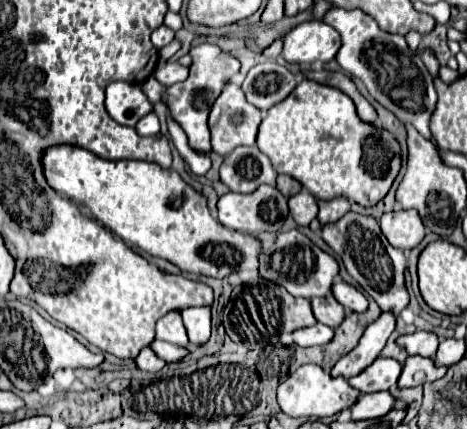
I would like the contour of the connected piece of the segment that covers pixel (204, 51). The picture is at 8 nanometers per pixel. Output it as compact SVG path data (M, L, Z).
M201 44L191 48L191 58L193 66L189 68L189 78L183 82L177 82L173 86L165 86L161 94L161 102L167 104L171 110L173 120L183 128L183 132L189 138L189 146L197 152L211 152L209 144L209 128L207 128L207 116L209 108L213 106L213 100L221 94L221 88L225 86L225 80L233 78L239 72L239 60L233 58L231 54L225 54L219 46L211 44Z

